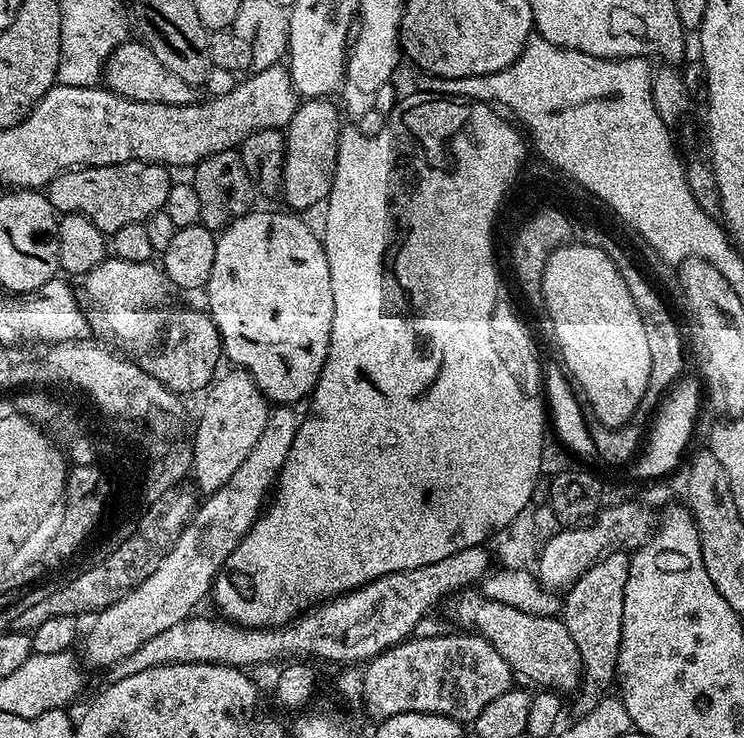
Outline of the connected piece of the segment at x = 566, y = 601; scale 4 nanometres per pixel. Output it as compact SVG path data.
M613 550L596 560L586 574L579 576L571 588L562 596L562 619L566 630L570 630L570 638L574 638L574 646L578 646L578 654L582 658L584 674L576 701L572 704L572 716L579 718L590 714L600 705L608 688L613 687L617 679L620 643L622 642L622 602L626 602L626 578L630 578L630 556L627 551Z

